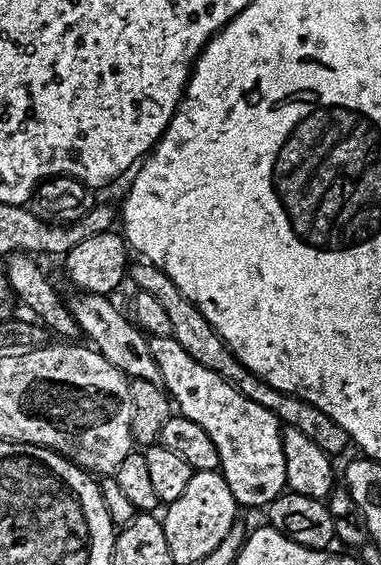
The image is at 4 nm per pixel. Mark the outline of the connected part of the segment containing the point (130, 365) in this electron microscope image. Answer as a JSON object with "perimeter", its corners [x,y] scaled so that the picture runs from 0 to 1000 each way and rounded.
{"perimeter":[[[215,513],[192,520],[202,522],[178,524],[176,529],[181,552],[197,561],[202,581],[213,584],[215,595],[249,619],[270,632],[281,632],[281,639],[291,639],[291,646],[302,646],[302,653],[312,653],[339,671],[423,678],[417,646],[407,646],[407,632],[396,632],[391,600],[381,586],[370,584],[336,556],[328,559],[294,536],[299,531],[289,524],[252,522]]]}

